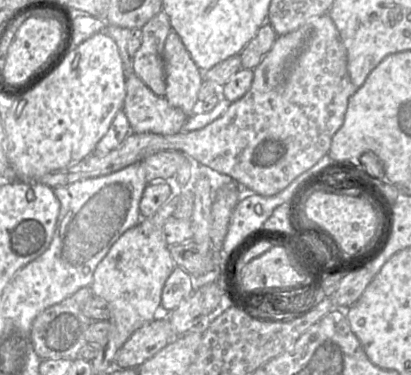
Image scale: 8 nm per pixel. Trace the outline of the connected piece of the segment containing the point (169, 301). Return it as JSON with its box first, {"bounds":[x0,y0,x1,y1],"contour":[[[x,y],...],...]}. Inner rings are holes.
{"bounds":[161,266,196,311],"contour":[[[176,266],[163,286],[161,306],[166,311],[173,311],[196,289],[196,280],[183,268]]]}

